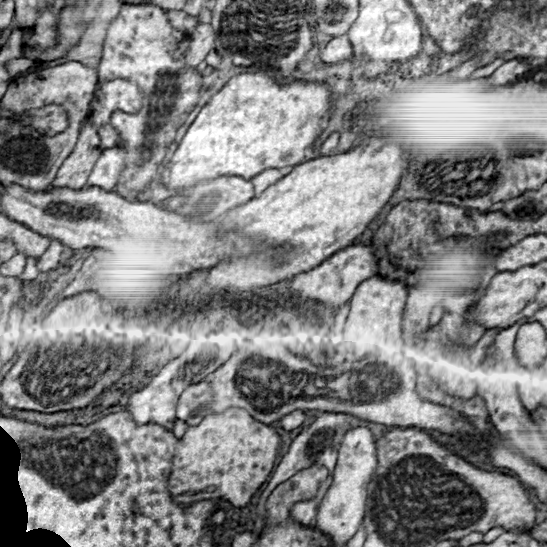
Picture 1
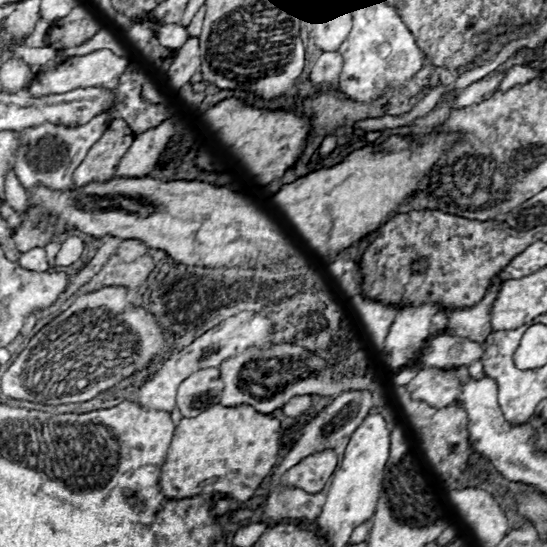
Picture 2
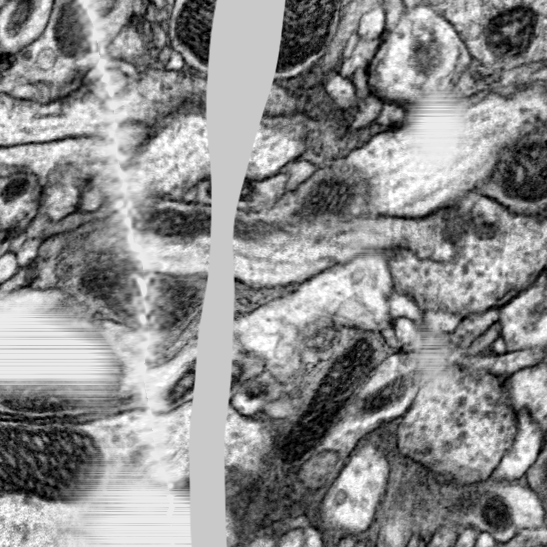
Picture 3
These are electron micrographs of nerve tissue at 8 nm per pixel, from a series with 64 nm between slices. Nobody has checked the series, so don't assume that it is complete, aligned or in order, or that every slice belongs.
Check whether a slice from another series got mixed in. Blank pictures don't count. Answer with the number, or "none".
none

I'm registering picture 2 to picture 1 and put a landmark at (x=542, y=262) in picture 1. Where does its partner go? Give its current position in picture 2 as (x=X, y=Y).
(x=543, y=269)

